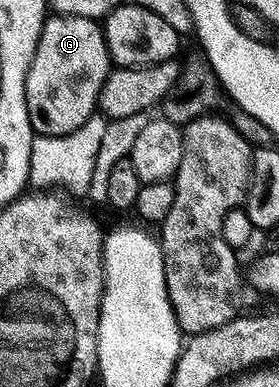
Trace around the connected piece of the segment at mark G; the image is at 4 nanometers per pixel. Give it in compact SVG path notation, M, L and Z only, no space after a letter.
M49 17L41 26L35 57L25 74L29 124L39 135L66 135L98 110L101 86L111 70L102 24L96 19Z

